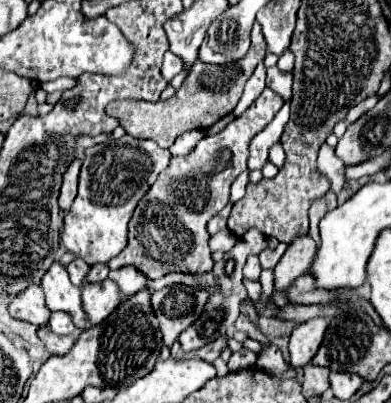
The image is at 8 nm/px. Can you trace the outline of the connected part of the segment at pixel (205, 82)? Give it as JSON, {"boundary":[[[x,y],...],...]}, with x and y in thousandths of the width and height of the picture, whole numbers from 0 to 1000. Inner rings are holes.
{"boundary":[[[655,55],[642,77],[642,122],[616,151],[586,156],[586,161],[529,161],[529,156],[504,151],[488,166],[488,181],[473,196],[473,206],[463,211],[463,221],[437,246],[427,246],[427,251],[407,246],[396,256],[345,251],[345,246],[289,251],[284,261],[274,261],[274,280],[284,290],[299,290],[304,305],[320,315],[320,325],[330,335],[340,335],[345,345],[391,345],[412,365],[437,365],[442,350],[463,330],[488,325],[488,320],[535,320],[565,290],[586,285],[601,270],[601,261],[611,256],[632,196],[642,191],[657,156],[668,156],[678,146],[678,136],[683,136],[678,97],[668,87],[668,65]]]}

